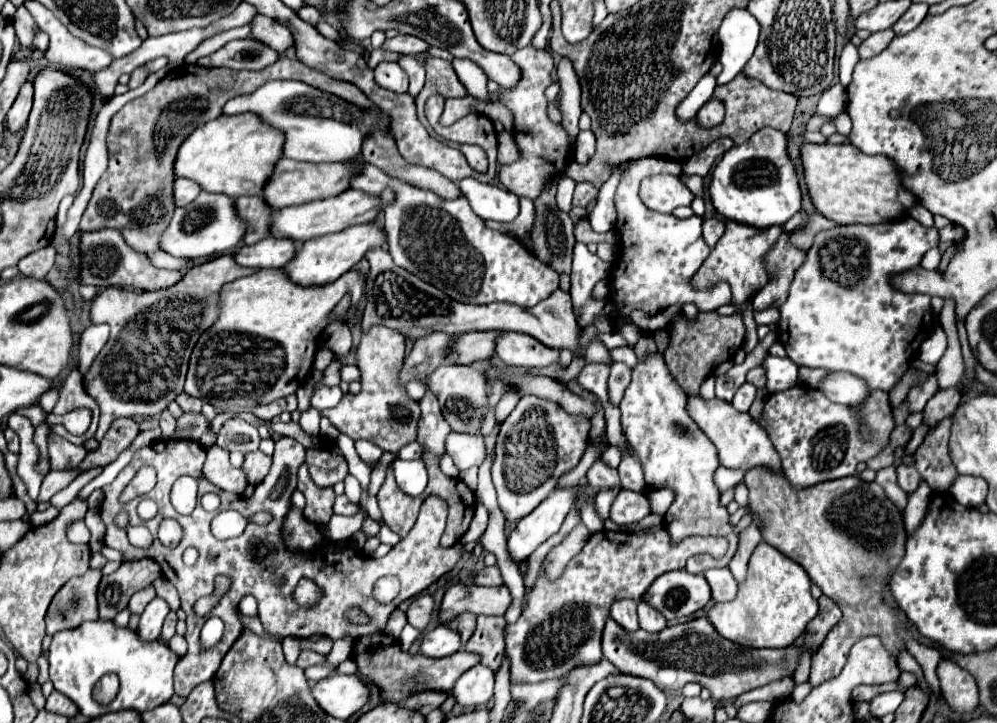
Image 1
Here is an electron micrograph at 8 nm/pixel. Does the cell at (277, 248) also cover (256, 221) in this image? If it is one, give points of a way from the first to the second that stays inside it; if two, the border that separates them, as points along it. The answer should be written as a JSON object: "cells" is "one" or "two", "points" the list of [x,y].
{"cells":"two","points":[[242,245],[249,246],[258,243],[261,239],[264,239],[269,235]]}

